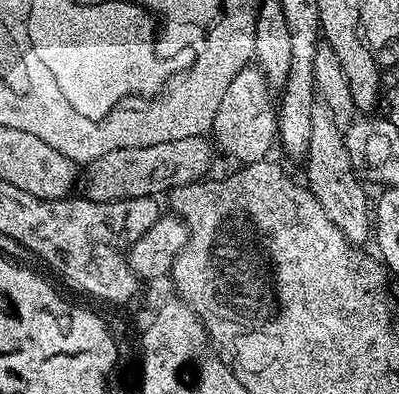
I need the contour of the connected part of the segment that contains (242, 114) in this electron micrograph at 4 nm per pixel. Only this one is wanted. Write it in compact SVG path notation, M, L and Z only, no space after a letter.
M251 66L234 74L220 110L216 110L212 140L217 151L238 160L239 165L255 164L271 155L270 147L278 140L278 109L272 95L270 83L257 66Z

